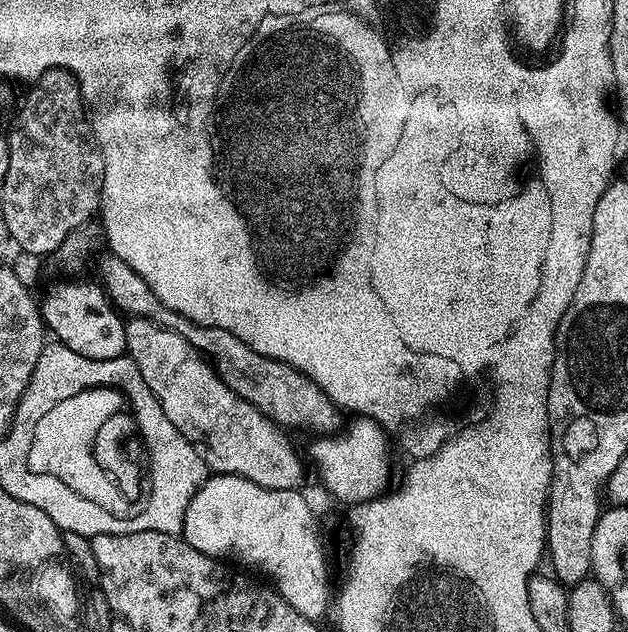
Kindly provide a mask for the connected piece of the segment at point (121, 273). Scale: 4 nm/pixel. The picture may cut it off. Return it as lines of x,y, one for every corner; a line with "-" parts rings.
101,257
99,259
99,262
101,261
101,279
99,278
99,281
102,283
104,292
108,295
108,300
112,303
113,307
128,316
152,319
157,325
182,335
194,349
200,351
204,358
210,360
212,366
216,369
218,377
238,397
249,401
254,408
258,408
258,411
264,413
267,418
272,419
277,425
283,428
291,428
290,426
293,426
296,430
309,430
312,436
332,436
345,425
345,415
342,413
340,407
336,405
335,401
328,398
326,392
322,392
322,388
318,388
318,384
314,384
314,380
307,378
300,370
295,370
289,362
280,362
277,358
262,356
258,352
254,352
254,348
242,344
242,340
238,340
238,336
230,336
230,332
226,332
222,328
201,326
199,322
192,322
189,318
184,318
181,314
174,313
173,310
169,310
167,306
164,306
163,303
159,302
152,295
152,289
142,280
142,276
138,276
138,272
134,272
118,257
107,257

